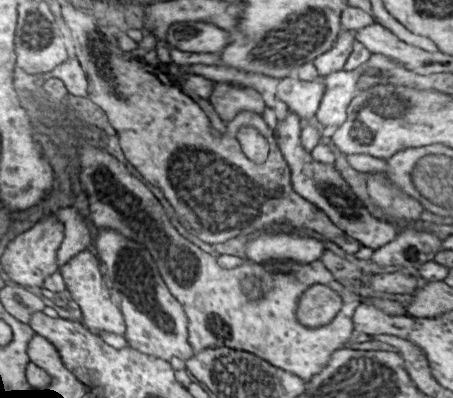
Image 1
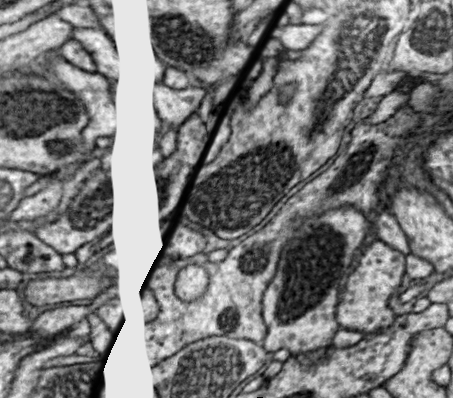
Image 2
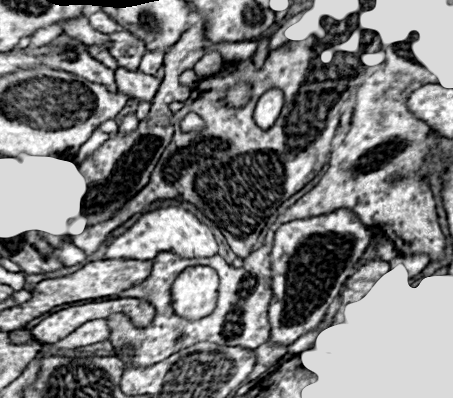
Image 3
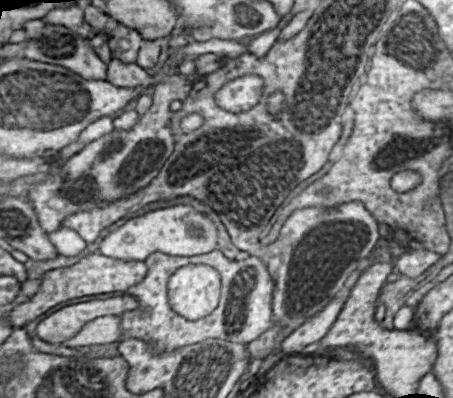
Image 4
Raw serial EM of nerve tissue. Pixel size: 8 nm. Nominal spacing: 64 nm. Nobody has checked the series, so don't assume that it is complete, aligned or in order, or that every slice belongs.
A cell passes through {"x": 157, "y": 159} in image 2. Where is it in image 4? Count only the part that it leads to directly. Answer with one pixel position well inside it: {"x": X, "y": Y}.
{"x": 127, "y": 122}

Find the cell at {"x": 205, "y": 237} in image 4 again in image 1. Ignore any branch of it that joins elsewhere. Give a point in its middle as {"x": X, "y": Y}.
{"x": 286, "y": 246}

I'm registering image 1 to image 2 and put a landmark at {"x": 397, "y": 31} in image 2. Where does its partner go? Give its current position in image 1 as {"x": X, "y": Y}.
{"x": 68, "y": 31}

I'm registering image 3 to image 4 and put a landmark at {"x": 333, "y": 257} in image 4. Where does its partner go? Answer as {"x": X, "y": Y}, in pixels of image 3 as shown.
{"x": 326, "y": 265}

